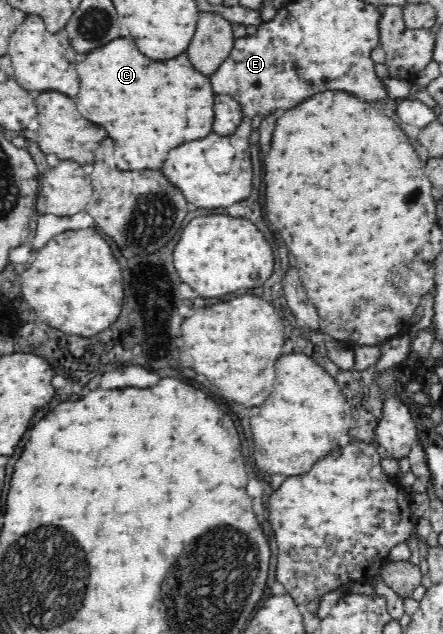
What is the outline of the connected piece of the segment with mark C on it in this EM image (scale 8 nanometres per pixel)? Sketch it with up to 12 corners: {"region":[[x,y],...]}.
{"region":[[91,51],[77,109],[121,171],[161,169],[211,133],[214,89],[187,54]]}

